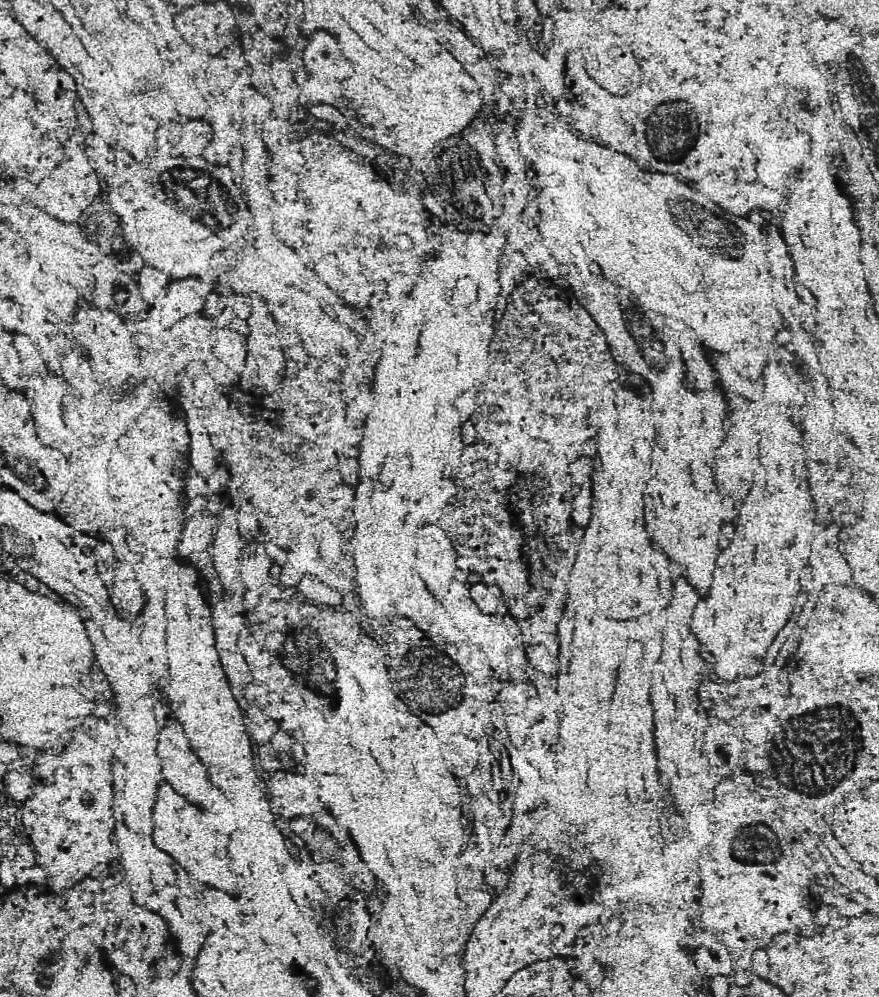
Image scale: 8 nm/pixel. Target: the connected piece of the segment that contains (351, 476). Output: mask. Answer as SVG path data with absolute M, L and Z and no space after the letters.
M341 456L335 460L335 466L341 472L343 480L349 482L349 488L357 488L357 484L359 484L359 462L353 458Z

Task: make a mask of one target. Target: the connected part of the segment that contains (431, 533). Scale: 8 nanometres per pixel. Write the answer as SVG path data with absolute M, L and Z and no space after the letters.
M427 524L417 532L417 568L429 592L441 600L443 592L453 582L457 570L457 554L449 538L439 526Z

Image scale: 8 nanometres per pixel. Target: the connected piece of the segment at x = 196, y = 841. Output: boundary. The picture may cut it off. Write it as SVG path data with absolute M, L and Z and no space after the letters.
M163 784L159 788L157 806L153 814L155 822L153 838L157 848L165 856L173 858L189 874L191 882L197 888L219 888L231 894L235 892L235 888L227 864L227 844L235 832L235 822L227 818L227 814L229 814L229 804L215 788L211 790L209 804L205 808L197 808L187 800L183 800L171 786Z

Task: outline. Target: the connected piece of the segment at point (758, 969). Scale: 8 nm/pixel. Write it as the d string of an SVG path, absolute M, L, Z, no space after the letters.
M757 950L753 954L753 974L759 980L769 980L769 968L767 968L767 960L765 960L763 950Z

